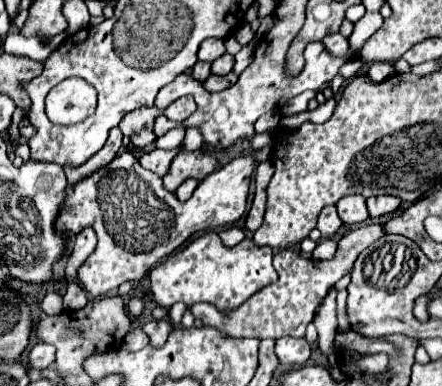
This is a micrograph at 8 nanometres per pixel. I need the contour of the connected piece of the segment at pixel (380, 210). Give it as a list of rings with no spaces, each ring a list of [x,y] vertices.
[[[379,195],[379,197],[369,197],[367,199],[367,209],[369,209],[369,215],[373,219],[395,213],[399,209],[399,205],[401,205],[401,199],[391,197],[391,195]]]

